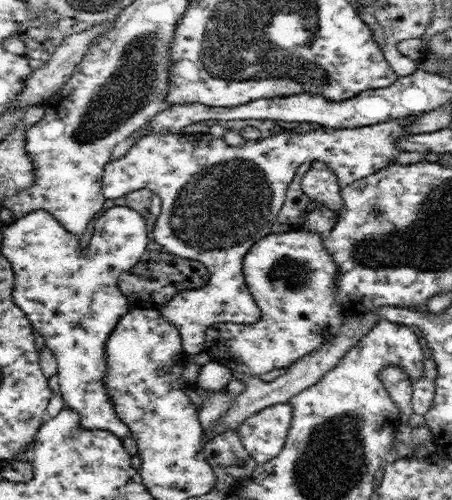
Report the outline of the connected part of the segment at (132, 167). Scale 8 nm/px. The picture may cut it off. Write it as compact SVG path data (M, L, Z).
M420 114L417 116L404 116L396 119L384 120L383 122L374 124L374 125L363 125L360 127L353 128L329 128L322 126L322 129L318 128L316 130L310 130L306 133L298 133L293 130L282 131L282 133L272 133L269 137L258 140L246 141L244 145L240 147L233 147L232 145L226 144L224 139L214 138L210 135L184 135L183 131L178 132L177 134L164 133L164 132L150 132L145 136L142 136L136 143L130 147L126 154L118 161L110 161L108 165L104 167L104 173L102 176L102 189L105 199L118 199L127 193L134 192L139 189L148 188L152 190L158 197L161 199L161 212L157 217L157 220L154 222L154 231L153 236L160 246L164 247L170 253L176 253L176 255L182 258L194 259L204 264L208 271L210 272L209 281L204 287L200 289L190 289L186 292L176 293L173 299L162 307L159 307L160 314L164 318L168 318L168 321L172 322L178 332L180 332L180 337L182 338L182 347L187 354L196 354L204 351L204 335L206 335L206 329L210 325L216 323L238 323L238 324L255 324L258 319L260 319L260 308L254 302L253 295L246 285L246 280L244 279L243 272L243 261L246 253L250 251L250 248L258 241L264 239L266 235L270 235L271 227L274 225L274 221L278 217L280 210L284 207L284 202L287 197L287 187L290 185L290 182L295 178L295 175L298 171L298 167L303 165L306 162L316 162L320 161L326 163L330 170L333 172L335 177L338 178L338 183L340 187L347 186L349 183L352 183L354 180L362 179L362 177L368 177L368 175L379 173L382 169L388 168L391 164L395 164L397 161L398 153L401 153L400 148L398 148L398 139L400 137L408 136L408 127L420 117Z

